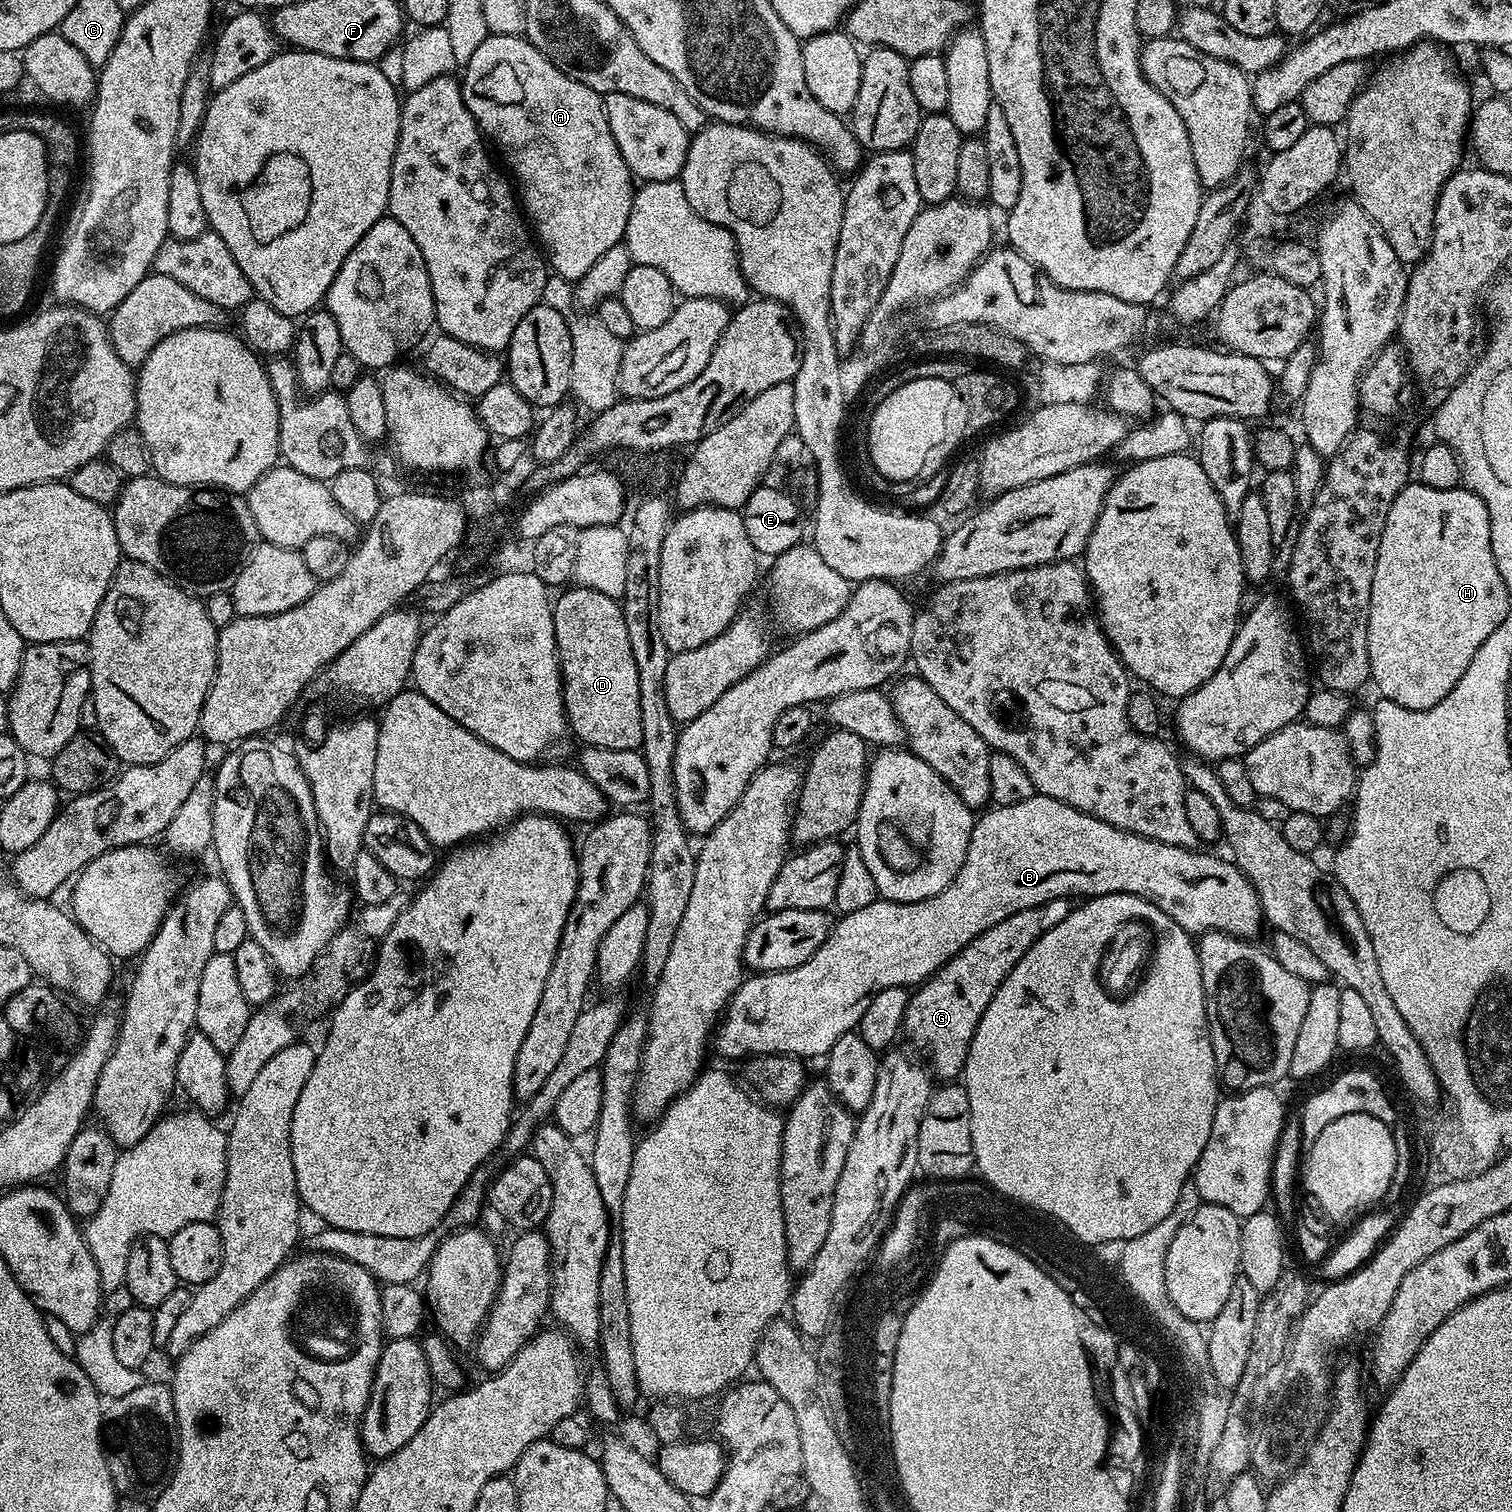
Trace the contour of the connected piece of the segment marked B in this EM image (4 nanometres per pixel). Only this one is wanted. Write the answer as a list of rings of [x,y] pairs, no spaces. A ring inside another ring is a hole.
[[[1039,794],[1026,798],[1026,802],[1014,802],[1014,806],[989,807],[984,814],[981,820],[979,817],[973,823],[970,846],[958,874],[941,892],[909,904],[878,898],[863,910],[845,912],[833,923],[826,942],[822,942],[802,966],[749,975],[728,999],[728,1006],[714,1032],[714,1048],[728,1060],[743,1061],[769,1054],[827,1057],[834,1042],[859,1025],[875,993],[887,988],[923,984],[951,956],[978,938],[978,934],[1002,922],[1002,918],[1010,918],[1010,914],[1018,914],[1018,910],[1054,898],[1091,898],[1121,892],[1158,906],[1190,934],[1224,932],[1227,936],[1251,941],[1260,932],[1264,920],[1260,899],[1244,871],[1231,859],[1223,860],[1201,850],[1170,846],[1139,836],[1137,832],[1124,832],[1068,804]]]

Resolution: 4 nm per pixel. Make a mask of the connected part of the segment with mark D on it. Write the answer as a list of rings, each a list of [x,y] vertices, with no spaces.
[[[568,586],[561,592],[564,593],[560,597],[555,597],[552,617],[556,635],[556,653],[560,656],[560,678],[564,681],[564,714],[568,718],[571,735],[576,735],[584,746],[604,747],[606,750],[637,750],[642,742],[642,702],[638,702],[638,666],[634,666],[634,650],[630,650],[630,634],[626,634],[626,618],[621,601],[606,594],[598,594],[598,590],[579,586]]]

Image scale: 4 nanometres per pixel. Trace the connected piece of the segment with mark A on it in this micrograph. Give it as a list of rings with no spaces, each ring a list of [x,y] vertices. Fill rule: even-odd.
[[[490,34],[482,42],[482,46],[478,46],[478,50],[474,50],[474,54],[470,54],[470,62],[463,65],[462,72],[464,72],[464,76],[462,75],[464,105],[475,118],[481,133],[491,143],[493,140],[500,147],[500,152],[504,155],[505,162],[508,163],[507,171],[510,176],[510,171],[512,171],[511,179],[518,189],[518,196],[522,201],[523,211],[530,221],[531,231],[534,233],[539,247],[546,253],[546,260],[551,271],[557,277],[571,282],[580,280],[582,274],[586,274],[586,270],[590,270],[590,266],[594,266],[594,262],[598,262],[598,258],[602,258],[602,254],[606,254],[606,250],[610,250],[610,246],[624,240],[624,231],[630,218],[630,206],[634,195],[634,177],[618,150],[618,142],[614,142],[614,134],[610,134],[610,122],[604,113],[604,101],[601,93],[590,90],[590,86],[570,78],[565,72],[558,71],[523,35],[494,36]]]

